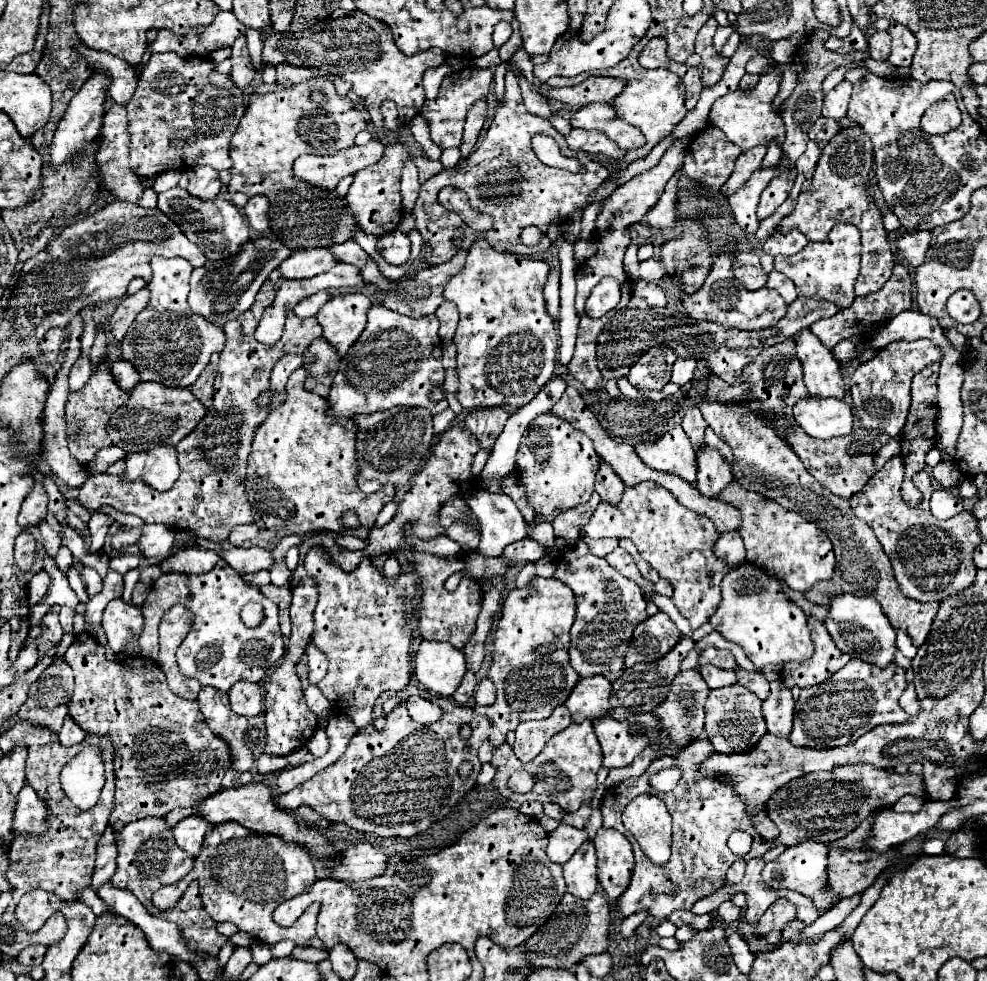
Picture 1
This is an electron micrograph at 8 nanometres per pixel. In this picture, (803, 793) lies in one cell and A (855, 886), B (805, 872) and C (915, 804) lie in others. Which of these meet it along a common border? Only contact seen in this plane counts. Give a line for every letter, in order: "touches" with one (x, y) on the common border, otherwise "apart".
A: touches (854, 829)
B: touches (805, 840)
C: touches (906, 795)

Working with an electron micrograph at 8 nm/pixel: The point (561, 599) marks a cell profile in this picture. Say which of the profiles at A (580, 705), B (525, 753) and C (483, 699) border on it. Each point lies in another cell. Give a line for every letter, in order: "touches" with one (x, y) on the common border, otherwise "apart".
A: touches (571, 691)
B: touches (539, 719)
C: touches (495, 695)

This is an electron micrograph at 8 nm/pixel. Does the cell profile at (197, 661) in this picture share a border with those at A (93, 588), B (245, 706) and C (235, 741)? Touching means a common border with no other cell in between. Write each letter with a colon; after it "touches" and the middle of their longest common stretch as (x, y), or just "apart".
A: apart
B: touches (241, 680)
C: touches (215, 689)

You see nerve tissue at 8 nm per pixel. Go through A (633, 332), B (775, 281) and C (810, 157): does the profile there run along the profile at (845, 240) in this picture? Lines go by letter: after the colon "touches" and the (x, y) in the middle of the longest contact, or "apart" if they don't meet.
A: touches (822, 298)
B: touches (789, 279)
C: apart

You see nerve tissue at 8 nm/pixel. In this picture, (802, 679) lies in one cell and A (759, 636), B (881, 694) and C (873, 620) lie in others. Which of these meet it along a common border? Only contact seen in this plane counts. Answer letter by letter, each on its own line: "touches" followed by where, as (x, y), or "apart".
A: touches (812, 647)
B: touches (814, 685)
C: touches (835, 642)

